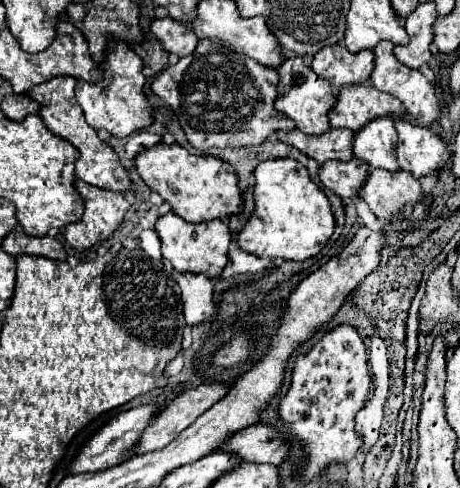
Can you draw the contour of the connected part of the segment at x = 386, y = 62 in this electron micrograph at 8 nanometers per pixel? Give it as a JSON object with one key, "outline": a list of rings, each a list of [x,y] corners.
{"outline":[[[383,40],[381,44],[377,44],[377,48],[373,48],[373,54],[375,54],[375,60],[373,60],[375,68],[373,68],[371,78],[369,78],[371,84],[377,90],[381,90],[381,92],[389,92],[395,98],[399,98],[401,104],[403,104],[403,108],[405,108],[405,112],[409,116],[413,116],[419,124],[427,126],[433,120],[437,120],[439,118],[439,102],[437,102],[437,96],[435,96],[433,84],[419,70],[411,70],[411,68],[403,66],[395,58],[395,54],[393,54],[393,44],[389,44],[389,42]]]}

